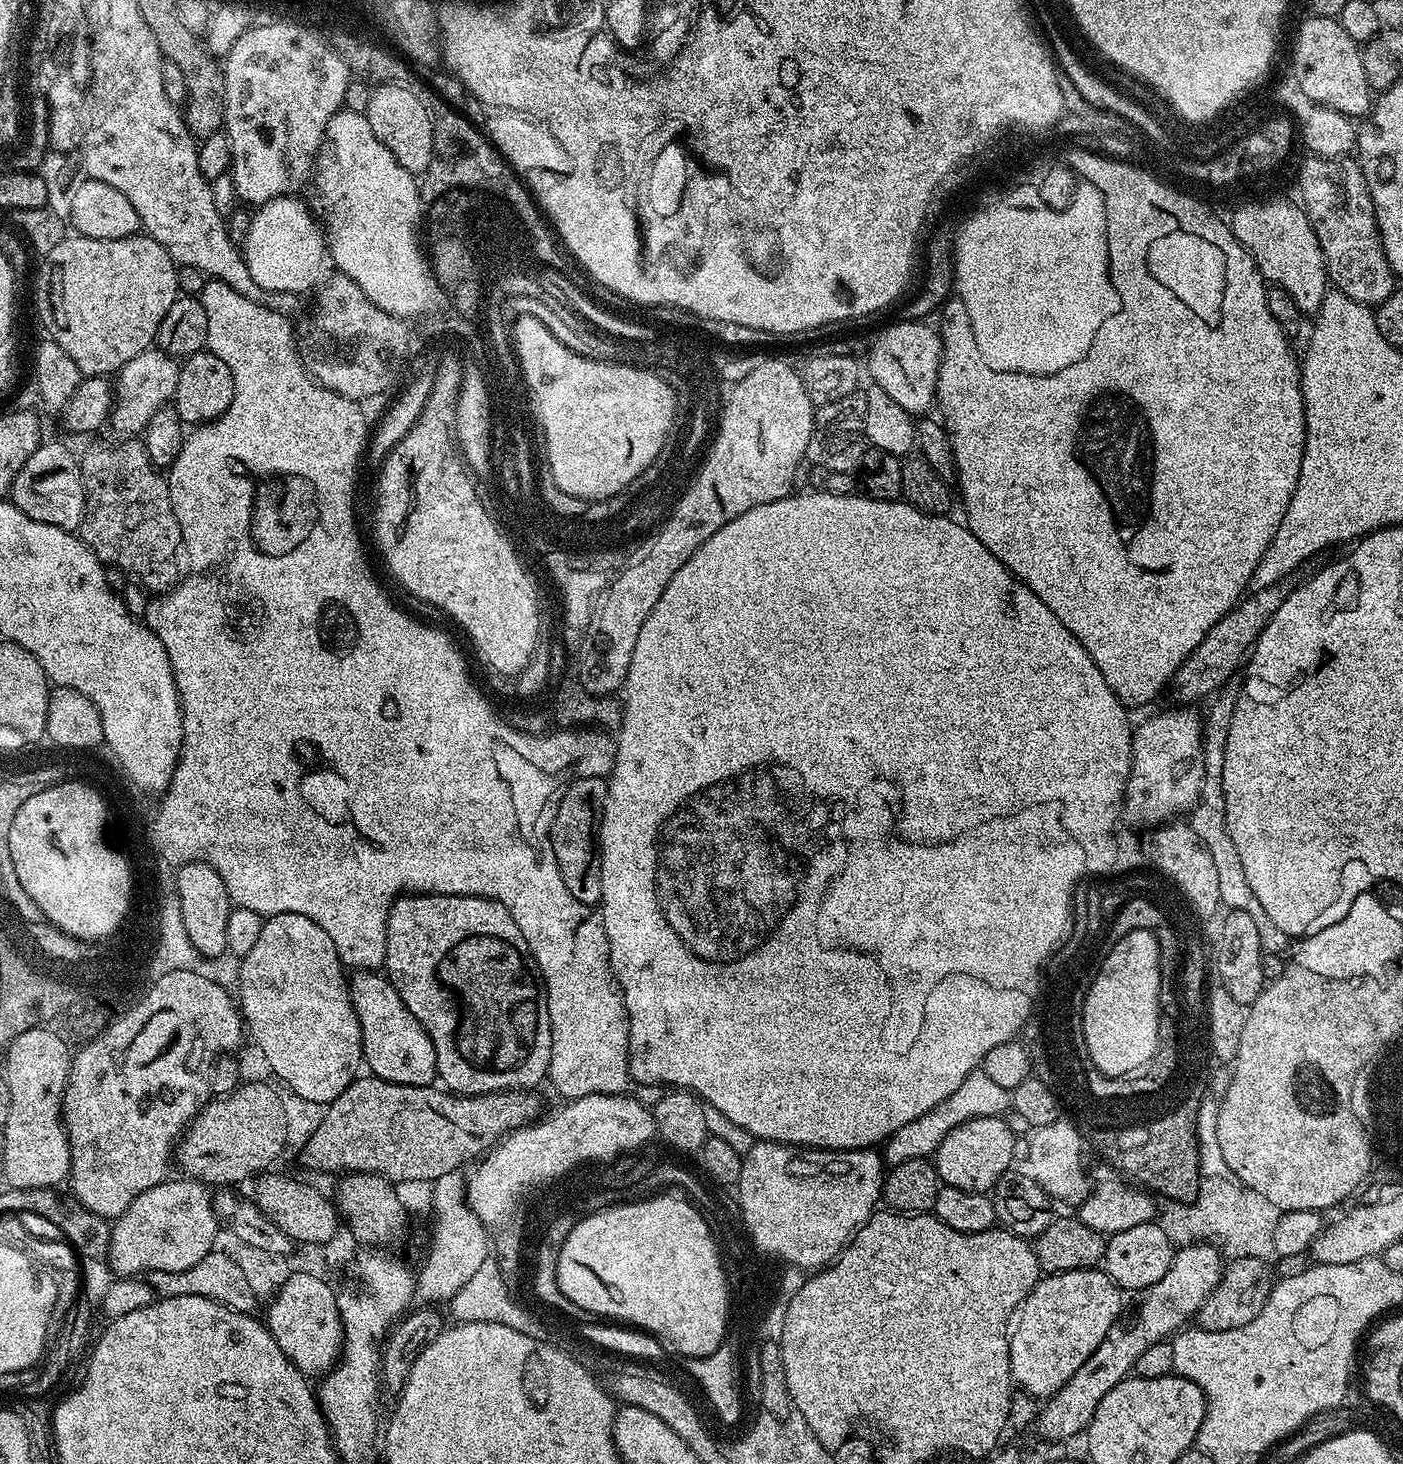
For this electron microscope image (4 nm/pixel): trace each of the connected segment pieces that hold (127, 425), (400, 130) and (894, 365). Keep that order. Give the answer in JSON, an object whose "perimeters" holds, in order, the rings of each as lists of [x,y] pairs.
{"perimeters":[[[[155,346],[138,354],[138,358],[130,358],[130,362],[120,368],[114,380],[110,428],[112,426],[116,434],[124,438],[139,437],[150,418],[154,418],[159,408],[165,407],[175,397],[179,373],[180,364],[177,357],[170,356]]],[[[378,85],[371,89],[369,106],[366,111],[370,130],[386,146],[386,150],[398,160],[398,165],[413,174],[428,171],[434,150],[434,116],[418,97],[412,93],[411,87],[402,85]]],[[[907,318],[901,319],[901,324],[892,324],[889,328],[884,328],[876,337],[872,340],[872,349],[868,352],[868,368],[866,364],[866,372],[872,375],[871,383],[875,387],[886,390],[886,394],[890,394],[890,398],[894,398],[894,402],[898,402],[898,406],[902,406],[907,410],[907,412],[913,414],[924,414],[928,407],[933,407],[934,401],[936,399],[936,383],[938,382],[938,370],[940,369],[940,333],[935,327],[932,328],[928,325],[928,322],[917,322],[915,320],[910,320]]]]}

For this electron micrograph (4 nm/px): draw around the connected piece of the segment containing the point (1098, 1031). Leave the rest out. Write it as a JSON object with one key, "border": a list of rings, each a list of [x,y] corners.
{"border":[[[1138,929],[1131,930],[1130,934],[1126,934],[1120,942],[1114,947],[1103,953],[1104,961],[1098,964],[1096,968],[1096,976],[1092,980],[1092,984],[1088,988],[1088,993],[1085,995],[1083,1024],[1084,1035],[1087,1037],[1088,1052],[1090,1058],[1093,1060],[1094,1066],[1102,1073],[1102,1075],[1109,1078],[1116,1078],[1116,1076],[1124,1076],[1127,1072],[1134,1072],[1136,1074],[1140,1071],[1139,1068],[1144,1063],[1151,1061],[1157,1055],[1157,1044],[1159,1042],[1159,1024],[1160,1024],[1160,1004],[1159,1004],[1159,990],[1160,990],[1160,954],[1159,944],[1156,941],[1155,935],[1150,930]]]}

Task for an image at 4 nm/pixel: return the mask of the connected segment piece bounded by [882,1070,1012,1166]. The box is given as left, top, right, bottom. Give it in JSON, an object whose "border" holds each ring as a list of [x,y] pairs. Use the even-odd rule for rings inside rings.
{"border":[[[982,1070],[966,1074],[962,1086],[958,1086],[958,1090],[950,1094],[950,1098],[944,1098],[934,1110],[922,1114],[922,1118],[914,1118],[914,1122],[908,1122],[906,1126],[902,1126],[902,1130],[888,1137],[882,1148],[884,1163],[891,1166],[910,1162],[914,1158],[935,1157],[938,1146],[942,1146],[942,1138],[946,1138],[946,1134],[954,1130],[954,1126],[962,1126],[962,1122],[970,1122],[974,1118],[1003,1117],[1011,1106],[1012,1094],[1009,1089],[998,1086]]]}

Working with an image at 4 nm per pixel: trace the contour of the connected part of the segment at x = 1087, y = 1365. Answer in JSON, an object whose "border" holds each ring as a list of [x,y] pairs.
{"border":[[[1193,1242],[1183,1245],[1173,1255],[1170,1270],[1154,1282],[1154,1286],[1145,1288],[1139,1297],[1140,1305],[1136,1312],[1125,1315],[1116,1321],[1115,1326],[1108,1331],[1106,1338],[1078,1366],[1078,1374],[1062,1386],[1055,1394],[1047,1397],[1048,1404],[1039,1409],[1038,1429],[1048,1440],[1068,1440],[1085,1431],[1089,1422],[1094,1418],[1094,1410],[1098,1410],[1098,1402],[1118,1386],[1118,1382],[1129,1379],[1135,1369],[1142,1350],[1167,1341],[1173,1334],[1181,1331],[1189,1323],[1188,1319],[1199,1313],[1202,1302],[1219,1286],[1222,1279],[1222,1263],[1220,1264],[1221,1249],[1214,1244]]]}

